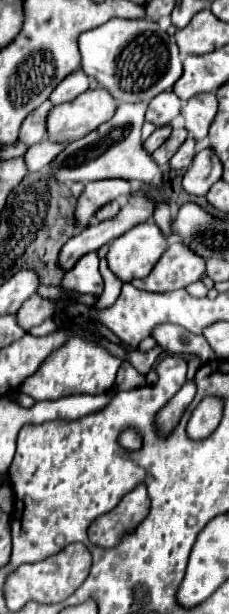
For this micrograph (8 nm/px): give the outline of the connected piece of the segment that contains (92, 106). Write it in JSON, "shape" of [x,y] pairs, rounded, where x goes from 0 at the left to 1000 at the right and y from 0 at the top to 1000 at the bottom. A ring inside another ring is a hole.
{"shape":[[[384,145],[376,151],[341,155],[323,164],[227,174],[227,181],[201,191],[201,226],[227,233],[306,233],[306,230],[358,226],[367,220],[384,220],[384,213],[410,213],[419,207],[463,200],[498,187],[498,181],[507,181],[498,161],[472,158],[472,148]]]}

